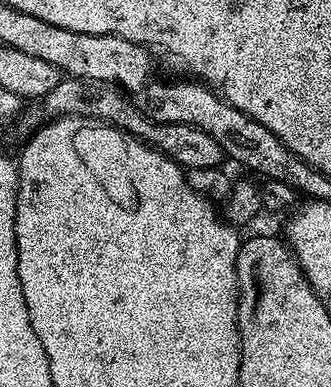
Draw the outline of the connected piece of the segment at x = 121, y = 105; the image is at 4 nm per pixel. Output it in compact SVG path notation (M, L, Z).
M62 77L55 89L45 96L43 104L50 111L48 114L53 117L80 115L118 127L120 131L126 131L128 135L134 135L136 139L152 145L157 151L162 151L167 157L174 159L180 167L211 169L222 166L223 156L219 145L215 145L215 141L212 137L207 137L203 129L195 129L191 125L154 123L134 105L133 100L124 91L112 85Z

